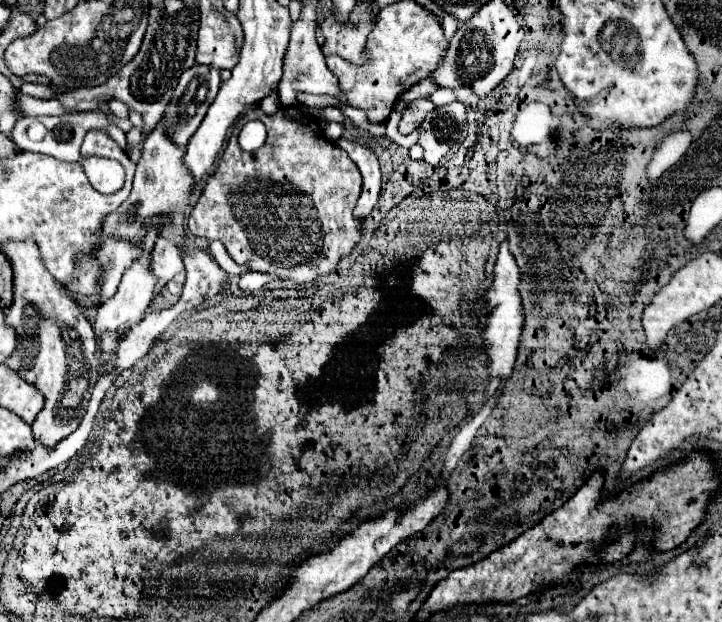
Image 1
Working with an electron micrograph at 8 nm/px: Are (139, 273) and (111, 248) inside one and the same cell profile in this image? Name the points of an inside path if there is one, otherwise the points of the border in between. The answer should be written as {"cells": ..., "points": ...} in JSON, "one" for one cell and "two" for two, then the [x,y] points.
{"cells":"two","points":[[102,301],[112,299],[112,296],[117,292],[125,271],[129,270],[131,265],[141,256],[143,247],[138,244]]}

